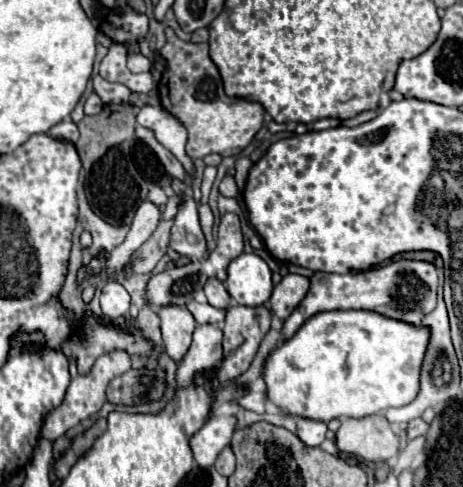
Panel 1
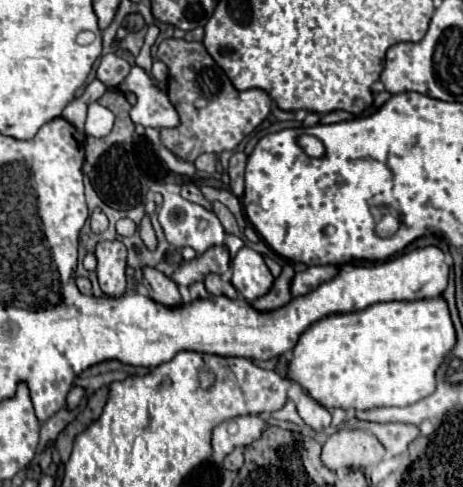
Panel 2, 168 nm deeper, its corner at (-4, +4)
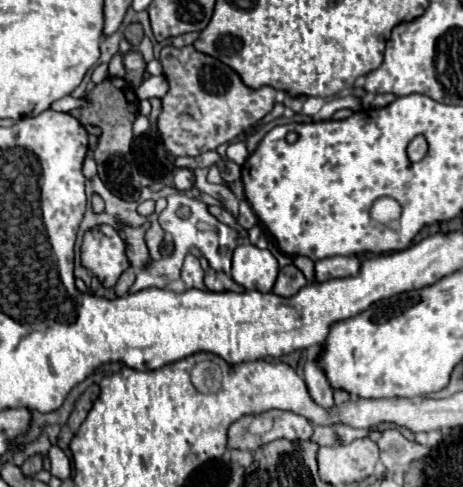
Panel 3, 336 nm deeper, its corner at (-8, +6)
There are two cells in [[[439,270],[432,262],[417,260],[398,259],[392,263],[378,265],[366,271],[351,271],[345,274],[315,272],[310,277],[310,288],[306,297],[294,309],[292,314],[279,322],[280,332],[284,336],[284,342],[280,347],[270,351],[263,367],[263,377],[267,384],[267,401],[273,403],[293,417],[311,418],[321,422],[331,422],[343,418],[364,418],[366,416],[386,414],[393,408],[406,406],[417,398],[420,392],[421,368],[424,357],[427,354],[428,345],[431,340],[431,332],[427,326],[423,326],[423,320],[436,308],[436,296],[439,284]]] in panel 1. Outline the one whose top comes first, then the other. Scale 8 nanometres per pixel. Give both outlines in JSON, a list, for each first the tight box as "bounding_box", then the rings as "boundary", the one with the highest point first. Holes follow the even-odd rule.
[{"bounding_box":[278,259,438,341],"boundary":[[[398,259],[366,271],[351,271],[345,274],[315,272],[310,277],[310,288],[306,297],[288,318],[279,322],[278,327],[284,336],[284,341],[289,340],[311,316],[320,312],[338,310],[372,310],[384,314],[384,317],[421,325],[424,317],[437,305],[438,272],[432,262],[408,259]]]},{"bounding_box":[263,310,431,422],"boundary":[[[338,310],[320,312],[306,320],[296,334],[285,340],[280,347],[270,351],[263,367],[263,377],[267,384],[267,401],[273,403],[277,408],[282,409],[293,417],[311,418],[321,420],[321,422],[331,422],[335,419],[343,418],[364,418],[366,416],[386,414],[386,411],[393,408],[406,406],[417,398],[420,392],[421,368],[424,357],[427,354],[428,345],[431,340],[431,332],[427,326],[413,325],[408,322],[395,320],[395,318],[384,317],[384,314],[373,312],[372,310]]]}]

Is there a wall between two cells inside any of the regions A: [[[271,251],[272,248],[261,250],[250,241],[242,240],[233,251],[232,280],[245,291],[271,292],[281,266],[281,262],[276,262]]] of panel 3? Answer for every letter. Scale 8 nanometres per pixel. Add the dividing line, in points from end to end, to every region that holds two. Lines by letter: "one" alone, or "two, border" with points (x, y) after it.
A: one

